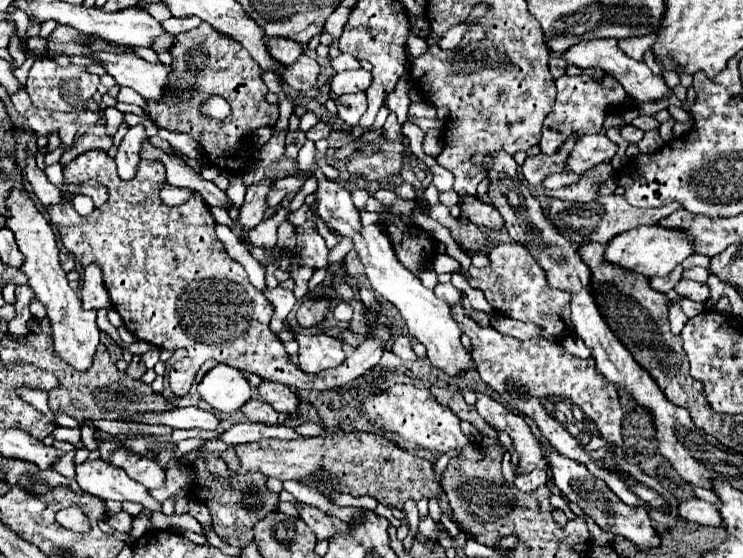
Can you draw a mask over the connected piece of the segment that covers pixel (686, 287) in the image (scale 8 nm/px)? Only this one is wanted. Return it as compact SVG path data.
M681 280L675 286L675 292L679 292L685 298L691 298L695 302L707 302L709 300L709 286L705 282L693 282L693 280Z

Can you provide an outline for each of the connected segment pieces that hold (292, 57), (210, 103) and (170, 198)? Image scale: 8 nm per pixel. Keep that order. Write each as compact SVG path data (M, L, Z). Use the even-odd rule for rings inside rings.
M269 38L267 40L267 50L277 62L281 62L285 66L295 64L297 58L303 54L301 44L297 44L295 40L285 40L285 38Z
M209 96L209 98L201 104L199 112L201 112L203 116L215 118L215 120L225 120L227 116L231 116L231 108L229 108L227 100L221 98L221 96Z
M163 184L161 186L161 200L167 204L167 206L181 206L189 200L189 196L195 196L197 190L191 190L191 188L179 188L179 186L171 186L171 184Z

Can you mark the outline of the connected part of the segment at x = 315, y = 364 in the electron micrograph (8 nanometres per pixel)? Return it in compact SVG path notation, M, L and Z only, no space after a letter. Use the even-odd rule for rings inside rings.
M297 334L299 342L299 368L309 374L317 374L327 368L335 368L345 360L343 342L329 334L303 336Z

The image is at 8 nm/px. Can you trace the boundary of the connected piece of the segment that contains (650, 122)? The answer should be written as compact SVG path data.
M637 116L633 120L633 126L641 128L643 132L647 132L647 130L657 130L659 128L659 122L653 116Z

